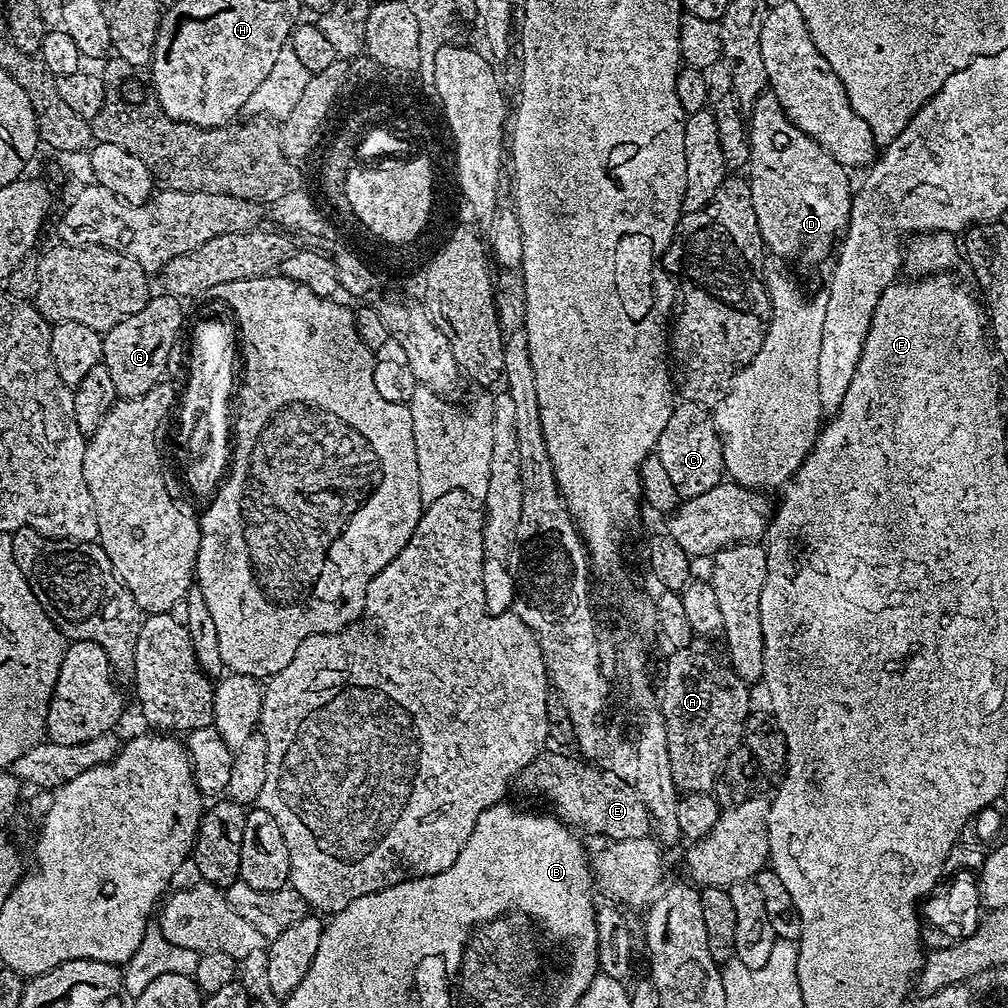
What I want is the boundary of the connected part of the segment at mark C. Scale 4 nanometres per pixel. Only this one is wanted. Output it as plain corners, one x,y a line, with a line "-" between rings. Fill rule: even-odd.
680,402
673,407
670,422
666,422
666,430
662,430
654,454
660,459
662,470
666,470
670,477
674,490
678,490
681,501
698,498
698,494
714,490
714,486
721,484
726,476
724,448
720,444
716,421
698,404

